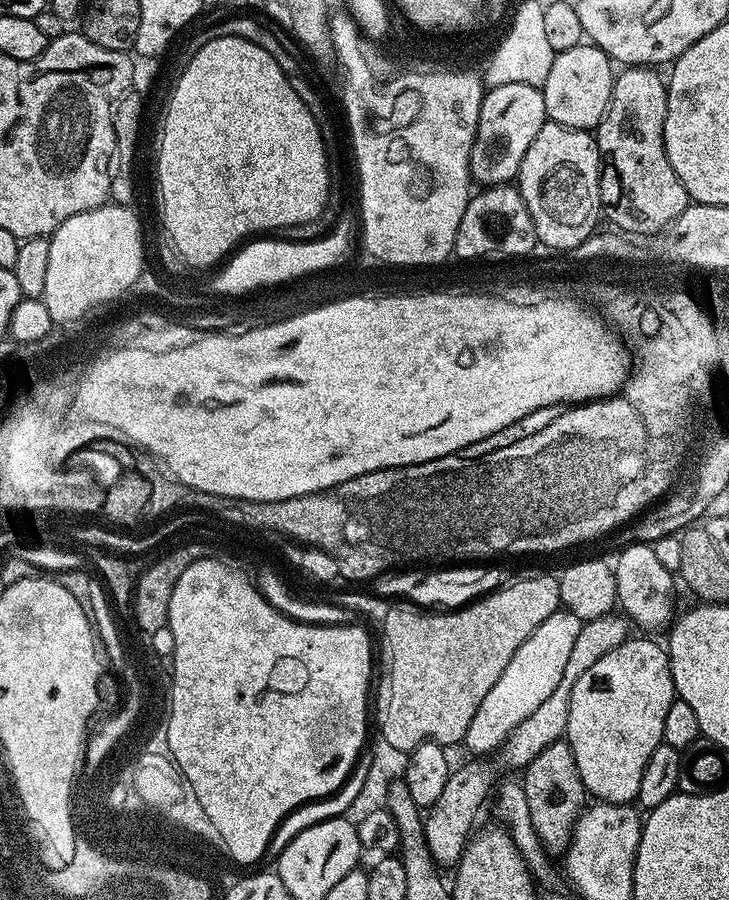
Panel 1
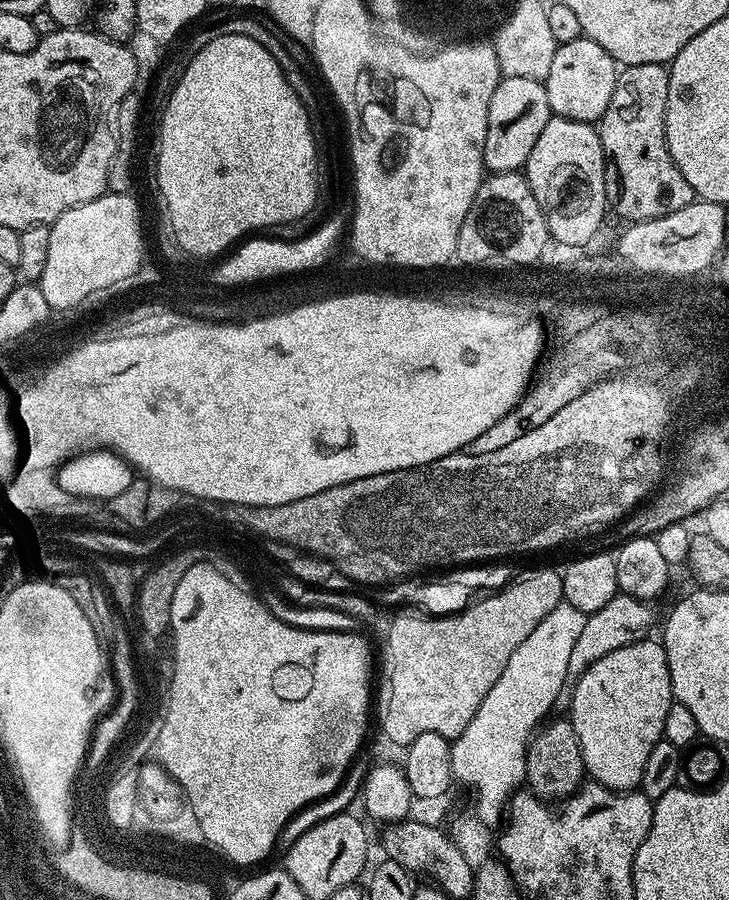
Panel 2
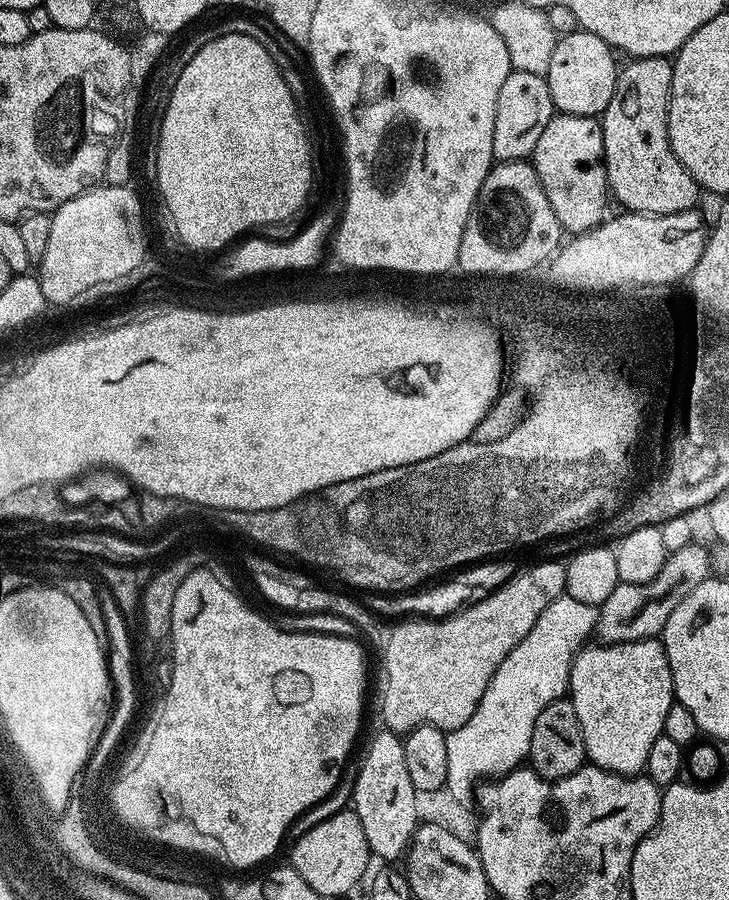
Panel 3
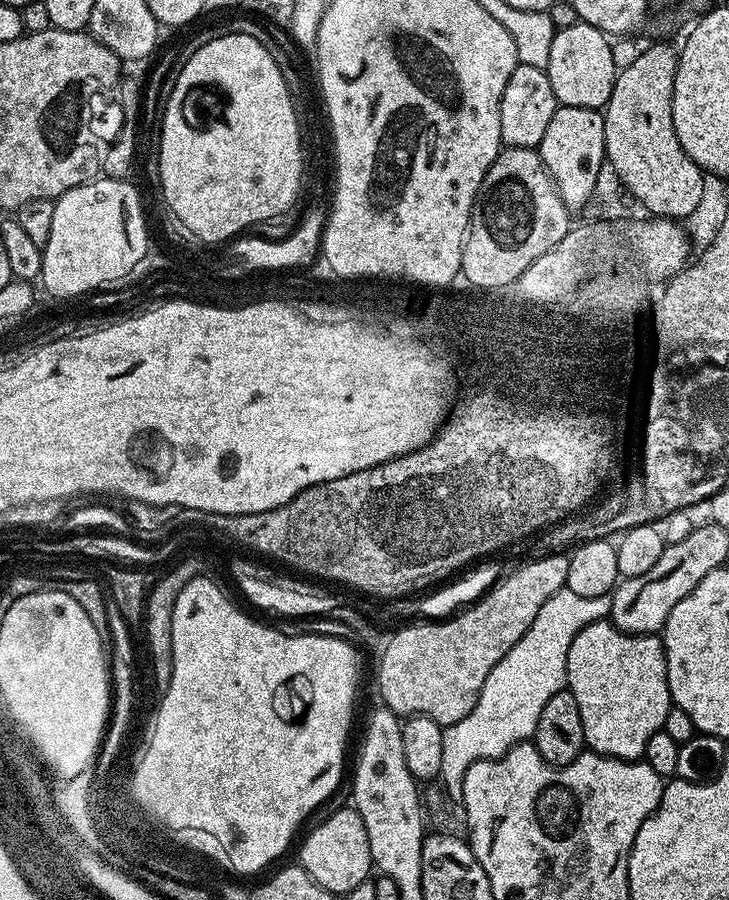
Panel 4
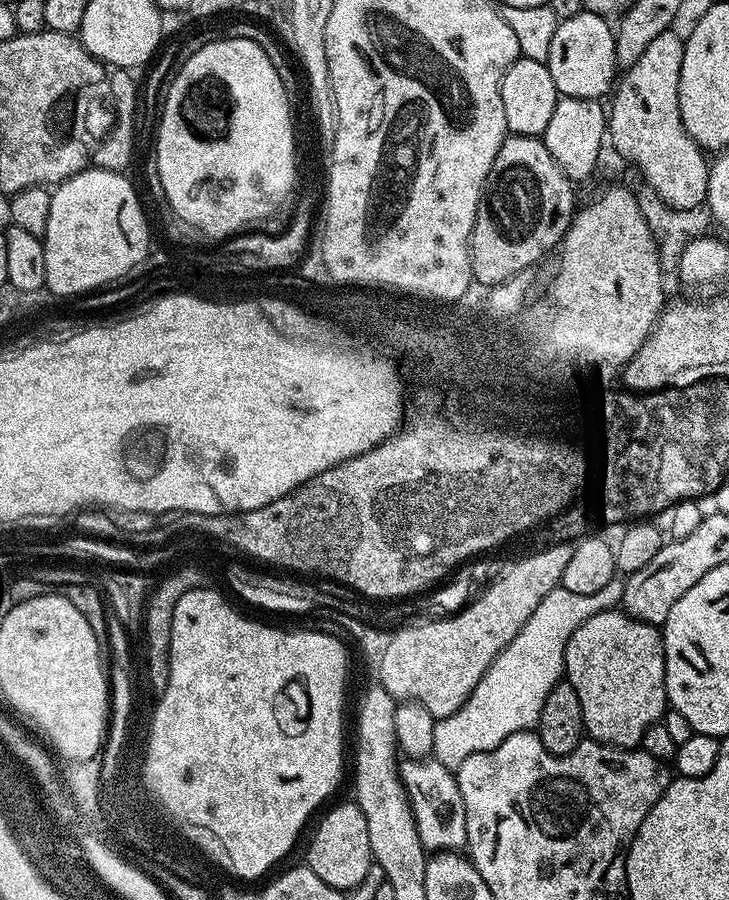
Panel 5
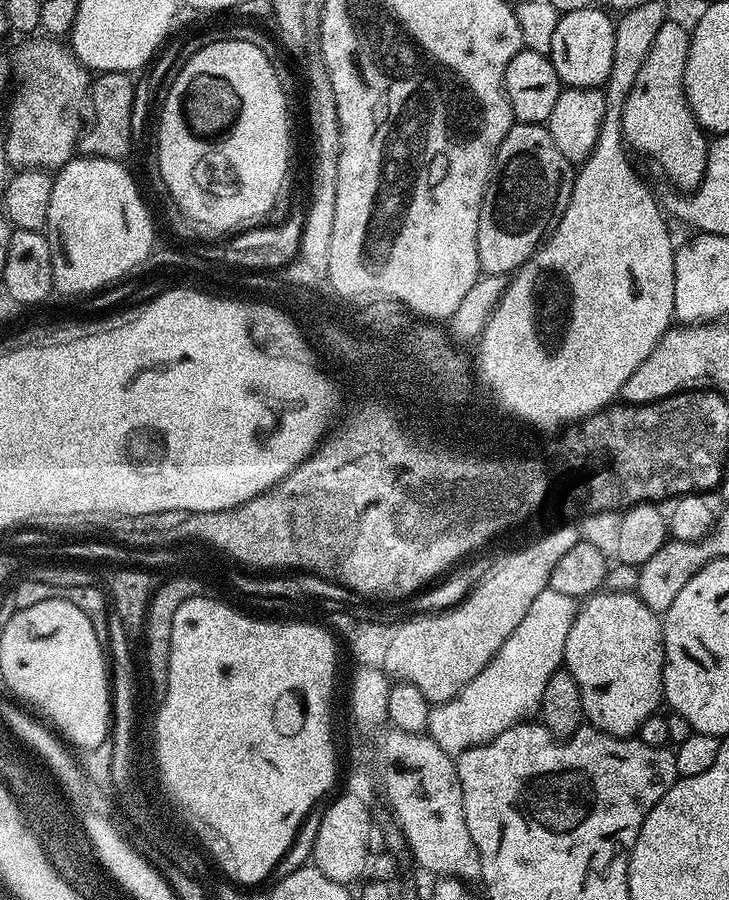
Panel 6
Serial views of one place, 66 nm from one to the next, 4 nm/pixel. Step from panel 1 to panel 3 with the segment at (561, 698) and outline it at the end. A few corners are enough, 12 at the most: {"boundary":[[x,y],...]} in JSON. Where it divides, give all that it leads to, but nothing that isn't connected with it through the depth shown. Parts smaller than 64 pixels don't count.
{"boundary":[[699,542],[667,553],[652,581],[599,605],[605,644],[659,637],[674,606],[709,579]]}

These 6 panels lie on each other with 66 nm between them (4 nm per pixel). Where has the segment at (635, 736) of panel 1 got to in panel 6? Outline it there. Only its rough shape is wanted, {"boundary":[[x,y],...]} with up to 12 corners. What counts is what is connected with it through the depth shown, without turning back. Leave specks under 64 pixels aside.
{"boundary":[[635,592],[579,605],[563,667],[584,718],[635,737],[664,690],[661,617]]}

